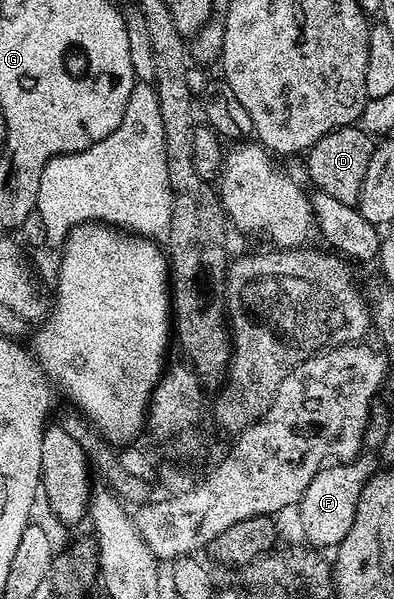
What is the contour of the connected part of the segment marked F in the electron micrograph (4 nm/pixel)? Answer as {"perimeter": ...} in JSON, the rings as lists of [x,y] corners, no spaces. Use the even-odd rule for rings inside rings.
{"perimeter":[[[360,456],[354,462],[342,462],[338,466],[326,466],[310,480],[310,488],[298,503],[300,510],[300,530],[309,538],[311,545],[316,548],[328,546],[335,548],[350,532],[350,524],[354,524],[354,508],[358,508],[358,496],[362,496],[362,488],[366,480],[377,469],[375,457]]]}

